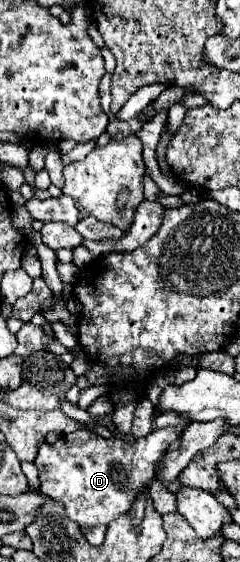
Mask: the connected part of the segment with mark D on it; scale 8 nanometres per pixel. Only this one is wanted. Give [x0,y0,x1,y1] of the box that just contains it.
[34,426,182,546]

